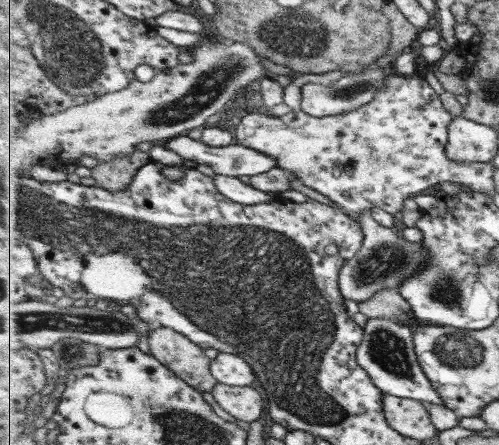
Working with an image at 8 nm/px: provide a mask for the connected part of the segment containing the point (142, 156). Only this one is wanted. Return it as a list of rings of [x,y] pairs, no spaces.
[[[137,150],[122,158],[98,163],[92,168],[91,176],[97,186],[114,192],[123,191],[131,185],[135,173],[151,162],[149,153]]]

